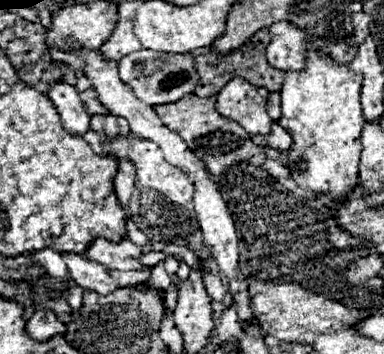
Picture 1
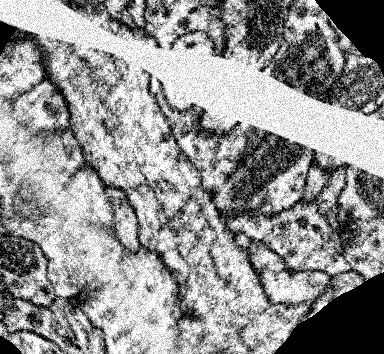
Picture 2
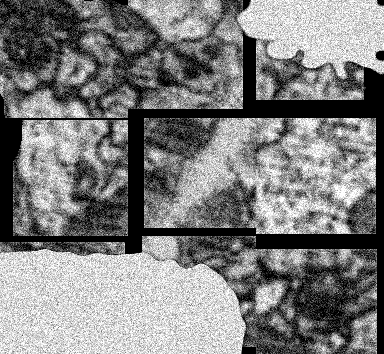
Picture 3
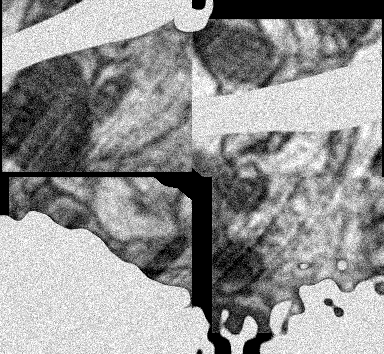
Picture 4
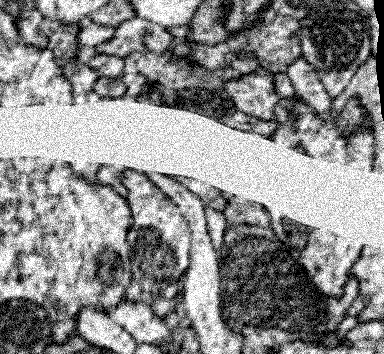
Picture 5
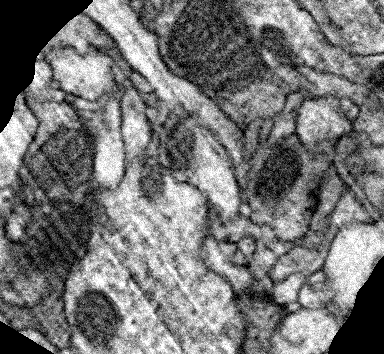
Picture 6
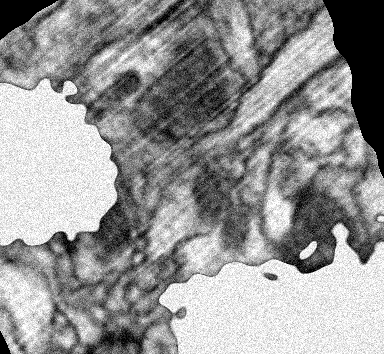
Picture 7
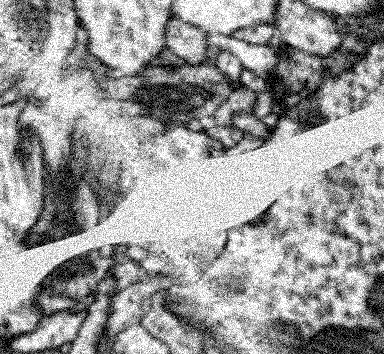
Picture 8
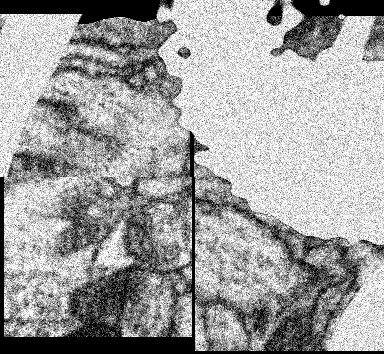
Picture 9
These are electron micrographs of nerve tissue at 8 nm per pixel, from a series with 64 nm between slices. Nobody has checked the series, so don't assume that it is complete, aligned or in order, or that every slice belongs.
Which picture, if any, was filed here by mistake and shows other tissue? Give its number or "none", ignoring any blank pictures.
2

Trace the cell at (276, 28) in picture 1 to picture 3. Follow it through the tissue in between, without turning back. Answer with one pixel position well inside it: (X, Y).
(74, 69)

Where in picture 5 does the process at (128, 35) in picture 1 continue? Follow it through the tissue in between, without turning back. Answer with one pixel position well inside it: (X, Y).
(118, 9)

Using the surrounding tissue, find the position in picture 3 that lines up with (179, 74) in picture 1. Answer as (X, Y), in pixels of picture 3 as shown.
(175, 64)

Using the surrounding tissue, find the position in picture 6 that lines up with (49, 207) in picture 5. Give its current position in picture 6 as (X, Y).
(163, 264)

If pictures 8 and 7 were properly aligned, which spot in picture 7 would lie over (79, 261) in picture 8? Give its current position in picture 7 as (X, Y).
(209, 99)

